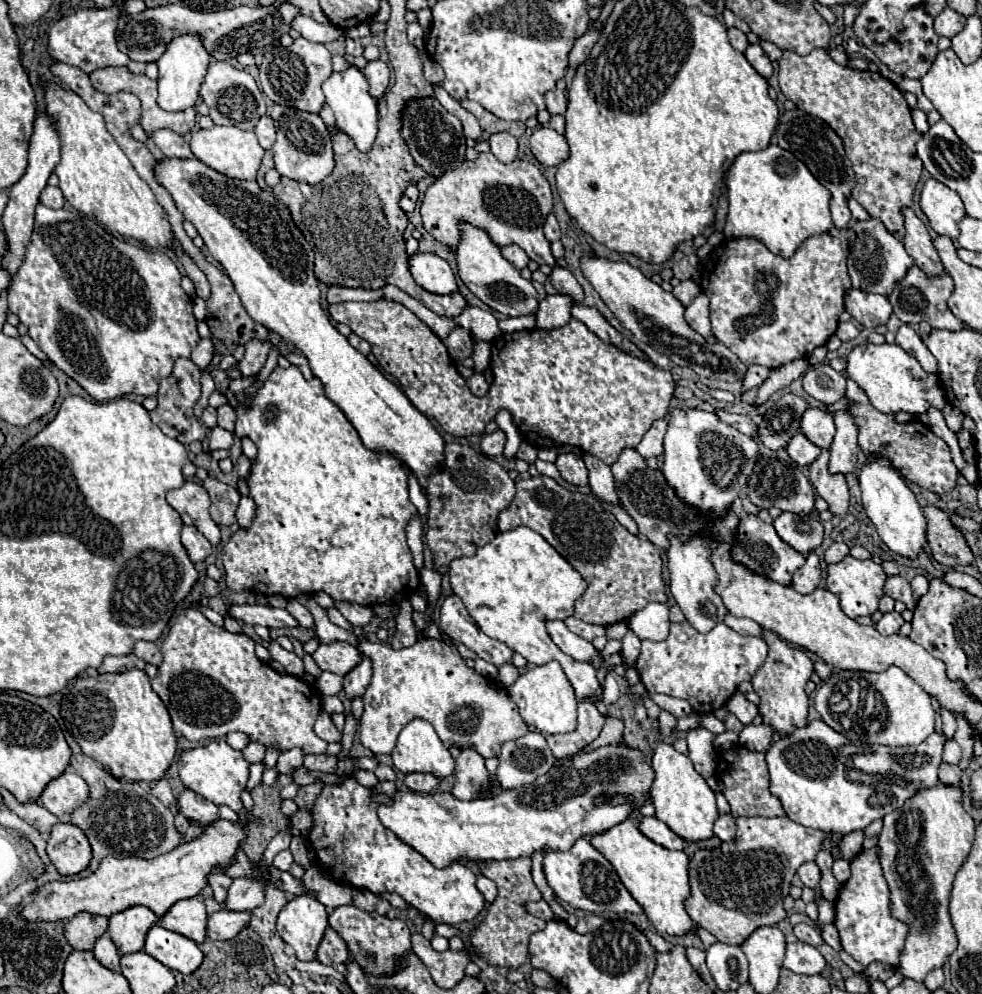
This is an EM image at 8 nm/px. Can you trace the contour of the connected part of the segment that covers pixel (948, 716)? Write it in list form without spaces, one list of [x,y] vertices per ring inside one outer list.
[[[941,708],[940,714],[942,714],[942,732],[948,736],[948,738],[952,738],[954,736],[954,732],[956,732],[956,718],[952,716],[952,712],[948,712],[946,708]]]

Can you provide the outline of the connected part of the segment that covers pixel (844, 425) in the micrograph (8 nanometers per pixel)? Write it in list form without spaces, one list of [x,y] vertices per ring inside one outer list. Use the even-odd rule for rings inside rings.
[[[834,412],[836,434],[830,446],[830,472],[848,474],[856,468],[858,462],[858,424],[850,412]]]

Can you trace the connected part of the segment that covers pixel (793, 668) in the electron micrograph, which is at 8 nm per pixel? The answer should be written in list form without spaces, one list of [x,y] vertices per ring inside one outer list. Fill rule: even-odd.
[[[762,630],[762,638],[768,644],[768,658],[766,662],[756,670],[752,678],[754,692],[760,696],[758,710],[766,724],[770,724],[778,734],[790,734],[796,728],[802,728],[808,724],[808,696],[806,696],[806,682],[810,680],[814,668],[810,658],[800,650],[790,646],[786,640],[782,640],[774,630]]]

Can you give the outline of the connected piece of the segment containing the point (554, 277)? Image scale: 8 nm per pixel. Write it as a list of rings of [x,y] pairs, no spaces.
[[[554,266],[552,274],[550,274],[550,282],[560,294],[568,294],[574,298],[574,302],[582,302],[582,298],[584,298],[582,286],[578,284],[578,280],[574,278],[574,274],[568,268]]]

